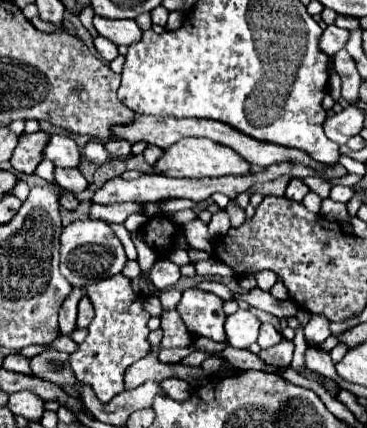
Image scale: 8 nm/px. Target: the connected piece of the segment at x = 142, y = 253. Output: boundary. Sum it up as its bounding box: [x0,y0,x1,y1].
[131,232,157,292]

